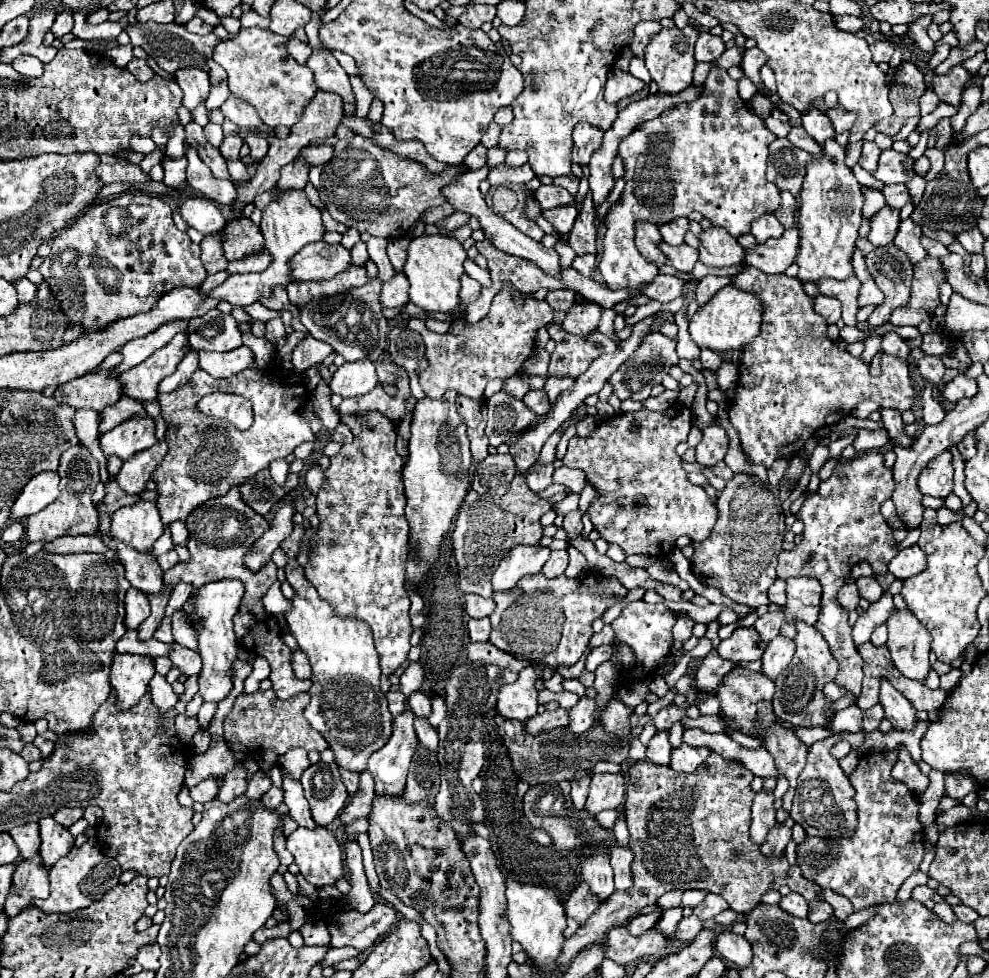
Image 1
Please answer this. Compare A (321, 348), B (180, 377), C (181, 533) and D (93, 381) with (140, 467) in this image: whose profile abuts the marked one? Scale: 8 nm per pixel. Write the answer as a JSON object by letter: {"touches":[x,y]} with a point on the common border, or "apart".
{"A":{"touches":[162,458]},"B":"apart","C":"apart","D":"apart"}

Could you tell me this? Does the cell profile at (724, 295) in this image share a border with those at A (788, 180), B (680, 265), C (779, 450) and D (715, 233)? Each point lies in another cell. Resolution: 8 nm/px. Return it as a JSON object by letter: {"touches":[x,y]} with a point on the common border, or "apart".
{"A":"apart","B":"apart","C":{"touches":[761,313]},"D":"apart"}

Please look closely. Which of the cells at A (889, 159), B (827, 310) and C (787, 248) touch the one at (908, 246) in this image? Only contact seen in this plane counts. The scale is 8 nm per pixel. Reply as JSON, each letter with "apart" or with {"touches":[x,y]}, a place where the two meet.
{"A":"apart","B":"apart","C":"apart"}

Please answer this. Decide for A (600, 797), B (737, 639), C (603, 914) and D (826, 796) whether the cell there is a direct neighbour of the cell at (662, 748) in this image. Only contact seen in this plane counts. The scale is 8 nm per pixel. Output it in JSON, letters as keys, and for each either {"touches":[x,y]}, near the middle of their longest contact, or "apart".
{"A":"apart","B":"apart","C":{"touches":[655,763]},"D":"apart"}

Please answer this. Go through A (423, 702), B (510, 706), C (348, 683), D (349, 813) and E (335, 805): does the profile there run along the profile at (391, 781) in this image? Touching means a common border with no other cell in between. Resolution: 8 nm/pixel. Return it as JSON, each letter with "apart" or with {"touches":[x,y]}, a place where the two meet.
{"A":{"touches":[411,710]},"B":"apart","C":{"touches":[382,746]},"D":{"touches":[373,779]},"E":"apart"}

